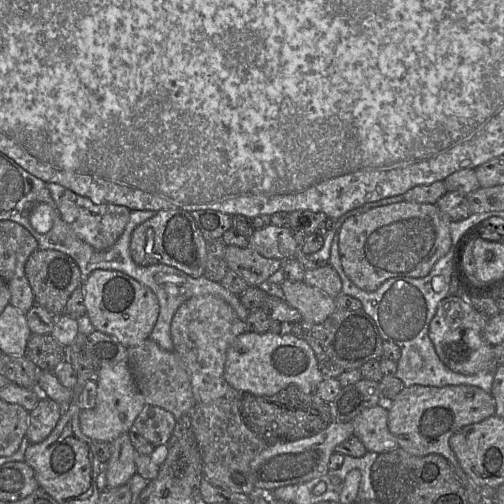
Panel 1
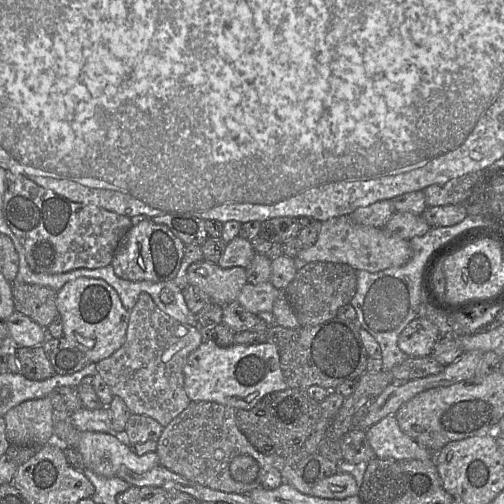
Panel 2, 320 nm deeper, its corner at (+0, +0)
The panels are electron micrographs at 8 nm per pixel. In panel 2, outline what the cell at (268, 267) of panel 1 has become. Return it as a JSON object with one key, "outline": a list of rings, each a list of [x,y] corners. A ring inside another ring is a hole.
{"outline":[[[205,260],[191,264],[187,269],[189,285],[197,286],[204,291],[211,302],[226,306],[237,300],[247,283],[245,268],[221,268]]]}

